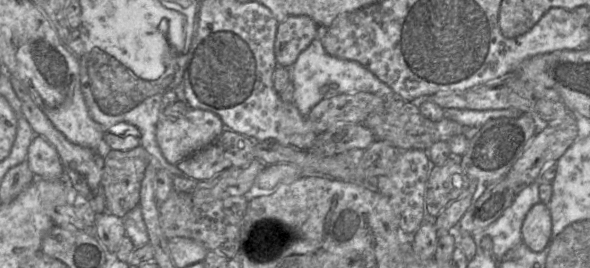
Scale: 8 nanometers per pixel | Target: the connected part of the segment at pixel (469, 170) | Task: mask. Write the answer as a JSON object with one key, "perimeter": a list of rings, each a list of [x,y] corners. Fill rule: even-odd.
{"perimeter":[[[529,114],[520,117],[499,117],[488,120],[483,126],[475,129],[465,128],[464,135],[468,138],[466,152],[460,158],[460,164],[468,176],[469,186],[462,197],[450,203],[433,222],[439,232],[446,233],[457,229],[458,223],[467,210],[491,186],[504,178],[523,155],[537,133],[537,125]]]}

